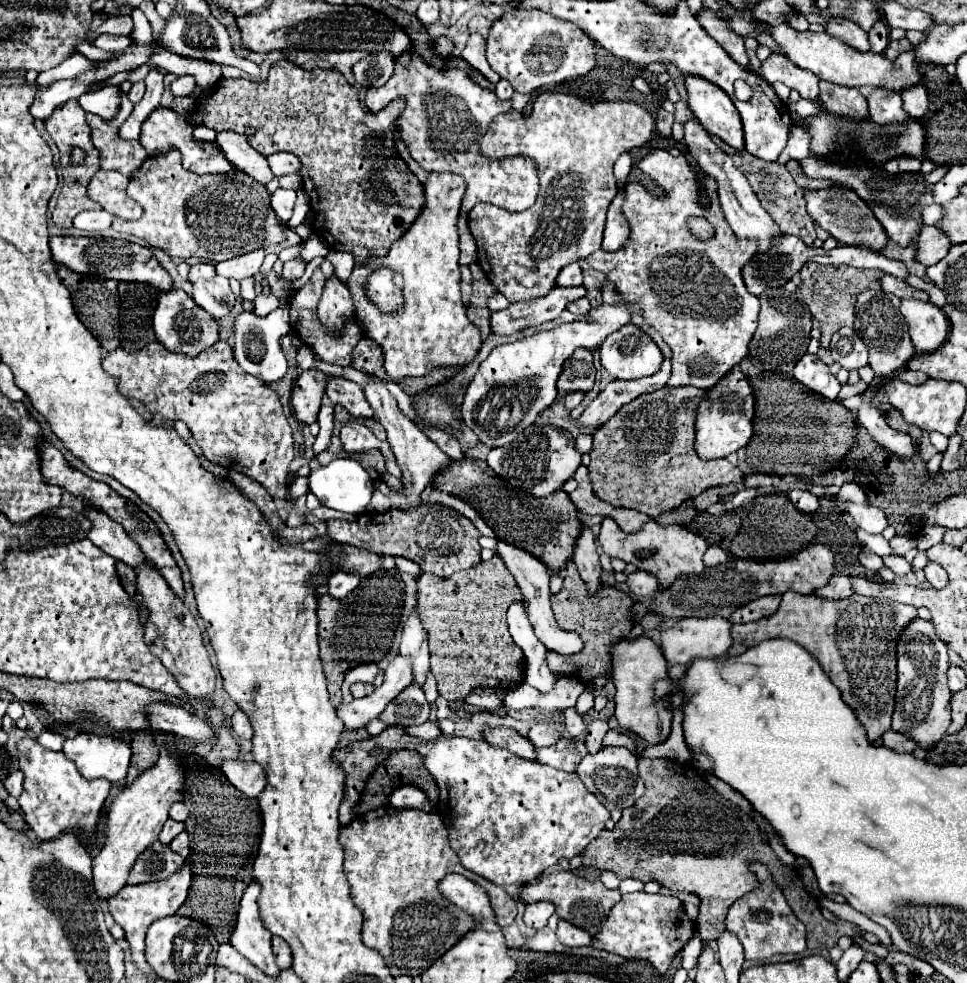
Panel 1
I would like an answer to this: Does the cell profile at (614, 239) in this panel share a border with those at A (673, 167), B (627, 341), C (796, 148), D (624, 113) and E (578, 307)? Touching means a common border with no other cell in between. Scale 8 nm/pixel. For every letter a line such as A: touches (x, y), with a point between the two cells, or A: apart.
A: touches (629, 228)
B: apart
C: apart
D: touches (605, 220)
E: apart

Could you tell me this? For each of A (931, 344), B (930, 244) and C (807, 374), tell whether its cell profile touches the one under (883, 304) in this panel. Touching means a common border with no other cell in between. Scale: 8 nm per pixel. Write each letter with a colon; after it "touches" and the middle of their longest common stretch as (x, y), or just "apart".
A: touches (907, 327)
B: apart
C: apart

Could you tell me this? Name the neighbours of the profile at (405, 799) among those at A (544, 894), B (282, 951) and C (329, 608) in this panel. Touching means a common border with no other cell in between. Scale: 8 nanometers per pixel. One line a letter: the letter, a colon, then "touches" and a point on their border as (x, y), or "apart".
A: apart
B: apart
C: apart

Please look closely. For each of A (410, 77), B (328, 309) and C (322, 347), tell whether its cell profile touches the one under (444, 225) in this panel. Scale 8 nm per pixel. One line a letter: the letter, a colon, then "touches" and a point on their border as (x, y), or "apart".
A: touches (459, 176)
B: touches (351, 299)
C: touches (359, 327)

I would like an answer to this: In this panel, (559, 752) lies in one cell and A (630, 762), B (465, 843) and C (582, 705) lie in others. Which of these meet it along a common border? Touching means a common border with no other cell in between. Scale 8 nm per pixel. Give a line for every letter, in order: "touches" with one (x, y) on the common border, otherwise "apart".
A: touches (581, 760)
B: touches (554, 767)
C: apart

